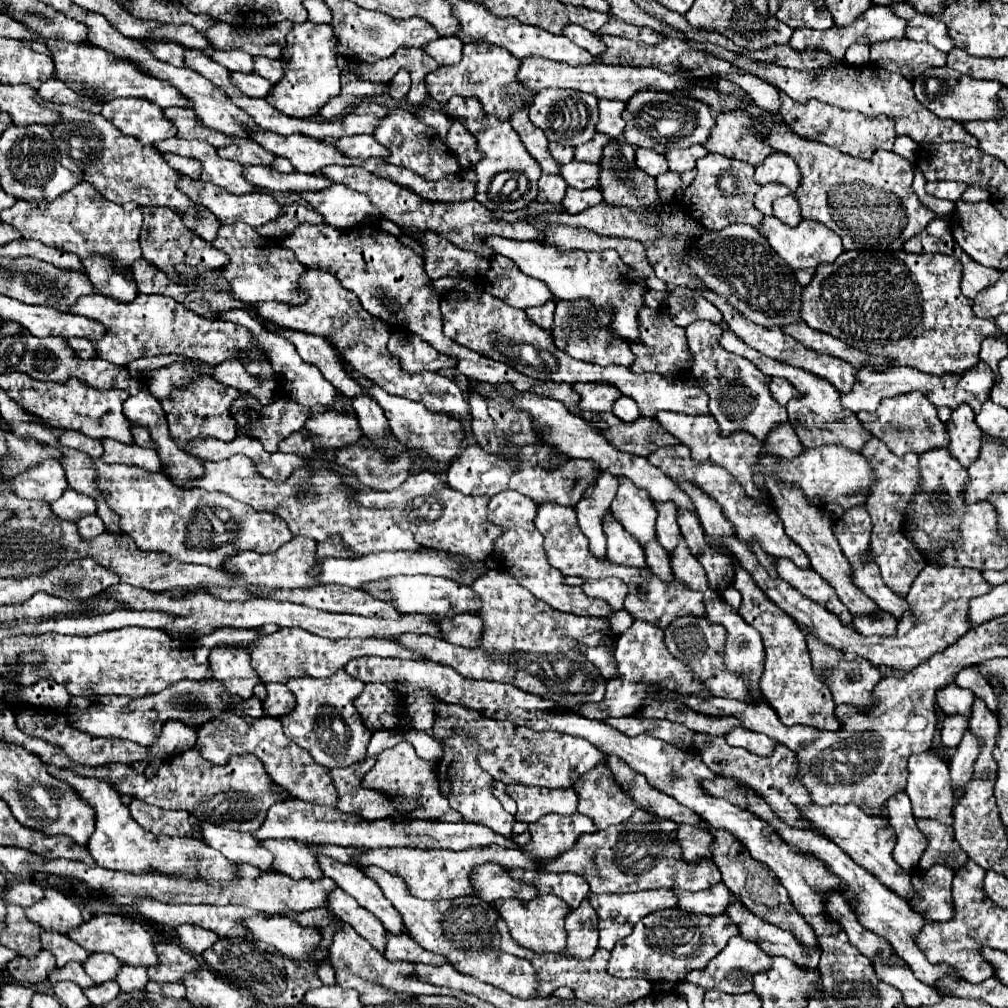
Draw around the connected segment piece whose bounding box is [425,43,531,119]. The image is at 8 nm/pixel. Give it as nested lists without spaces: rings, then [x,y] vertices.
[[[467,43],[463,47],[463,57],[459,63],[435,69],[433,73],[429,73],[425,83],[431,99],[435,99],[437,103],[445,103],[453,95],[473,95],[481,101],[485,113],[509,119],[509,113],[513,113],[513,109],[517,109],[521,101],[531,101],[531,91],[515,79],[517,65],[519,61],[505,49],[497,49],[495,45],[485,43]]]

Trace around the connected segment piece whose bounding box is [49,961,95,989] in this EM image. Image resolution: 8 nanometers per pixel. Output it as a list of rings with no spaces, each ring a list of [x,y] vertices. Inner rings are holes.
[[[69,963],[61,969],[55,969],[51,975],[49,975],[51,981],[73,981],[77,983],[81,989],[87,989],[87,987],[93,987],[93,979],[83,971],[83,965],[81,963]]]

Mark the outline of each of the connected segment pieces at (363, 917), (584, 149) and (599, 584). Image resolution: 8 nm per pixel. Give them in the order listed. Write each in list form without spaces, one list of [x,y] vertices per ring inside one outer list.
[[[335,887],[327,897],[327,909],[335,913],[341,921],[349,923],[361,937],[371,941],[371,945],[383,953],[385,949],[385,927],[381,921],[363,909],[351,895],[347,895],[341,887]]]
[[[595,133],[591,141],[577,145],[575,147],[575,161],[585,161],[585,163],[597,163],[601,159],[601,149],[605,143],[609,143],[611,137],[605,137],[603,133]]]
[[[607,577],[607,579],[601,579],[601,581],[585,581],[583,583],[583,591],[589,597],[605,599],[605,603],[615,611],[623,609],[623,599],[629,593],[627,585],[617,577]]]

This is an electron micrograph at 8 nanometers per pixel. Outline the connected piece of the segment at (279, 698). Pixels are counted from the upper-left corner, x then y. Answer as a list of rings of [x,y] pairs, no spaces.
[[[263,683],[267,689],[267,699],[263,701],[263,711],[269,717],[281,717],[293,709],[293,693],[289,693],[285,683]]]

